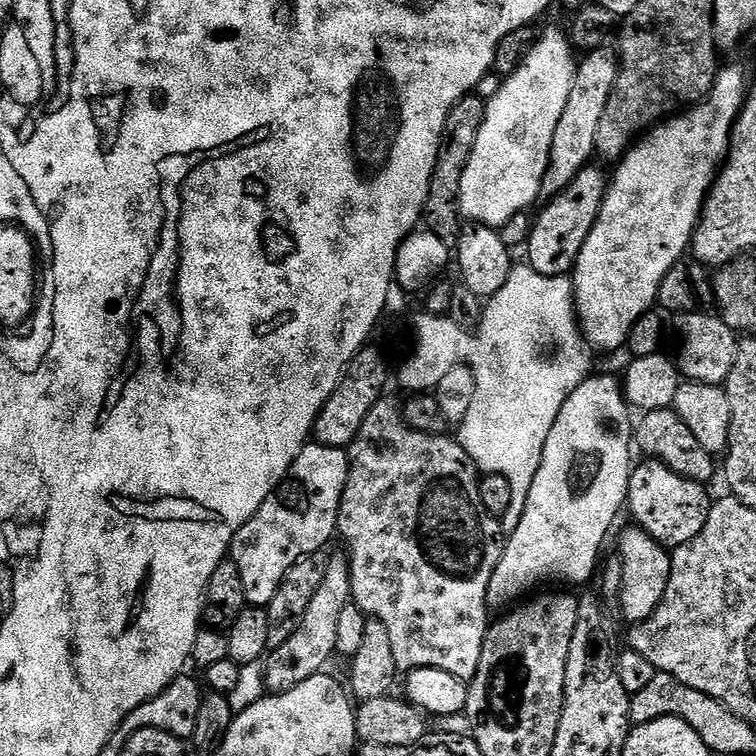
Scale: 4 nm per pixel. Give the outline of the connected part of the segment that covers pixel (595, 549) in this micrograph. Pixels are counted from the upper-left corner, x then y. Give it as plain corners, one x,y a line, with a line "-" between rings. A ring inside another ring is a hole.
589,375
582,386
578,386
574,394
566,399
550,430
550,438
546,438
538,474
534,474
534,486
530,486
530,494
526,498
522,522
518,522
518,526
507,537
498,566
490,578
488,602
493,609
503,609
519,601
527,588
543,580
569,580
572,584
584,584
595,572
597,575
600,547
616,515
623,513
628,503
628,483
634,467
634,420
628,417
630,404
621,381
616,381
612,376
596,375

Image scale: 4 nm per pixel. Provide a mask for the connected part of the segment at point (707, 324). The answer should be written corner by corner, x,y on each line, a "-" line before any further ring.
711,311
682,312
670,320
670,340
676,343
675,365
685,381
694,384
727,385
730,370
734,370
734,358
740,349
740,340
719,315

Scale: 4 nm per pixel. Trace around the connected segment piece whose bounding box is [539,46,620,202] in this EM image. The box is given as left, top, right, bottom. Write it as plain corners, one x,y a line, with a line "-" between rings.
605,46
587,53
577,63
574,82
570,86
570,98
566,98
566,110
562,110
562,118
558,118
558,126
554,129
554,142
550,142
550,154
546,174
542,178
539,199
547,202
553,200
578,174
593,163
598,142
598,121
606,110
606,102
610,100
610,90
614,90
620,61
615,51

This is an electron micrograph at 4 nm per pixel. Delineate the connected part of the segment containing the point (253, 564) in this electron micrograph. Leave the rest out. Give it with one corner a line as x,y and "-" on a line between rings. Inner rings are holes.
309,442
282,481
283,490
264,499
260,509
238,529
232,540
230,559
242,574
245,601
252,606
267,606
274,598
286,570
298,558
327,549
337,535
336,519
348,477
348,454
343,448

